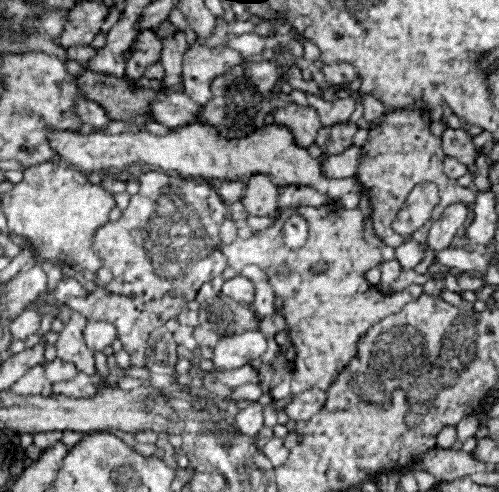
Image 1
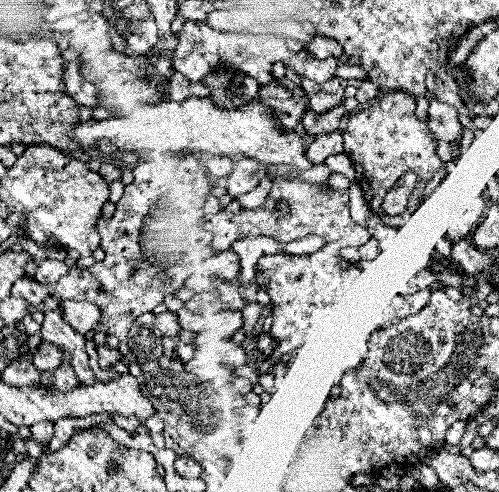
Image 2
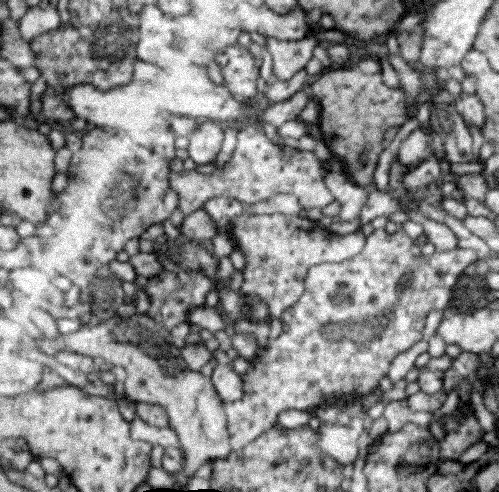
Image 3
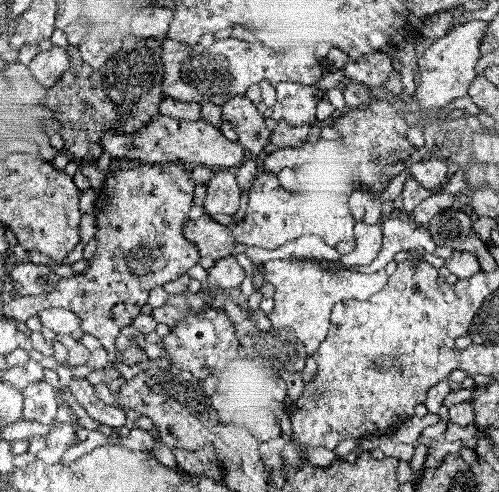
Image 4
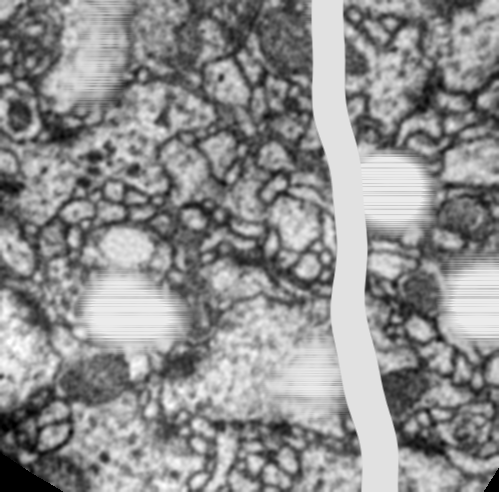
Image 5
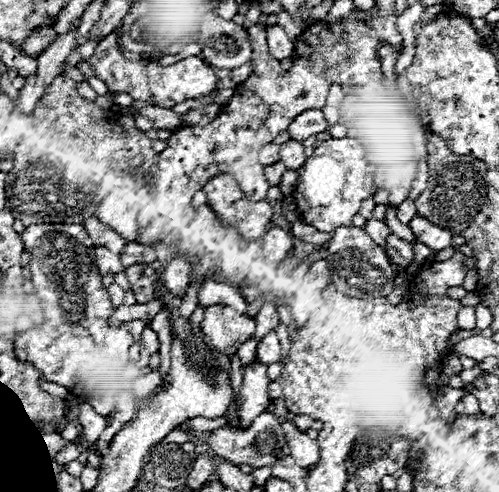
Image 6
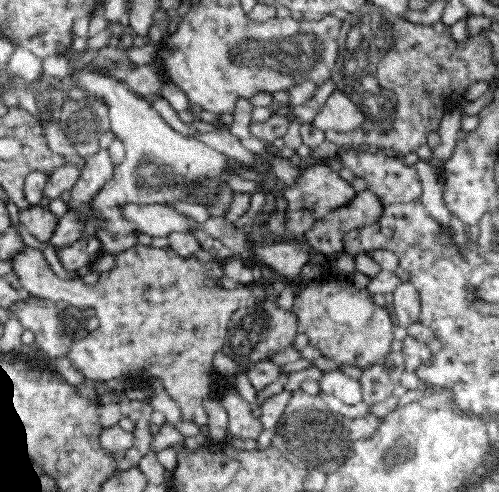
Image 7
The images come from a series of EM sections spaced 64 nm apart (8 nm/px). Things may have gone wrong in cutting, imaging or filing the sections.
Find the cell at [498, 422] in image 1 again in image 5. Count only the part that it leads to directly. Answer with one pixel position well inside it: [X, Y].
[285, 459]

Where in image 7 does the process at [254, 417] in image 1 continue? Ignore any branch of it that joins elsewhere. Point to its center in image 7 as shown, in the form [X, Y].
[337, 384]

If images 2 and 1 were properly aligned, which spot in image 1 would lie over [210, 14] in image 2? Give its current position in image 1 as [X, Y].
[219, 41]

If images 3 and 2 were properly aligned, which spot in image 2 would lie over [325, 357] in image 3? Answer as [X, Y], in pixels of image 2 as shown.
[387, 418]

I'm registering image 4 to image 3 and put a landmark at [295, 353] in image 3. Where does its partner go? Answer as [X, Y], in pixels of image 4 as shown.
[327, 391]

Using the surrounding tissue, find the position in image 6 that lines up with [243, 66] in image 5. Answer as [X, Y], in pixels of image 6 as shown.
[99, 223]

